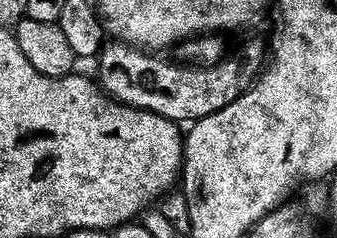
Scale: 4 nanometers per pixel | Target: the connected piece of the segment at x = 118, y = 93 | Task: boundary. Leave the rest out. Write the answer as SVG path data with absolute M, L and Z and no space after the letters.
M125 42L117 43L107 43L96 57L96 80L102 90L121 104L143 108L182 124L191 124L234 102L254 84L264 66L263 53L261 56L252 44L232 58L228 56L219 62L198 65L182 62L169 64L153 51Z

